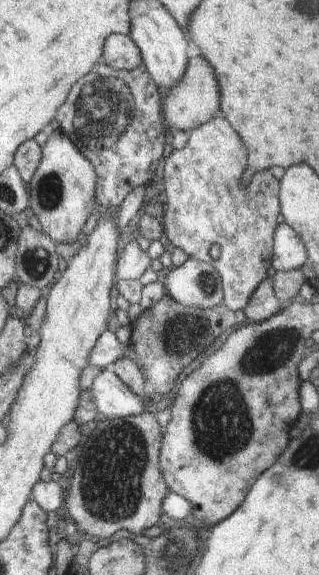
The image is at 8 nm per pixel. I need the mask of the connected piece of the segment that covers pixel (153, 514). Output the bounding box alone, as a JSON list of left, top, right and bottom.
[65,409,169,538]

